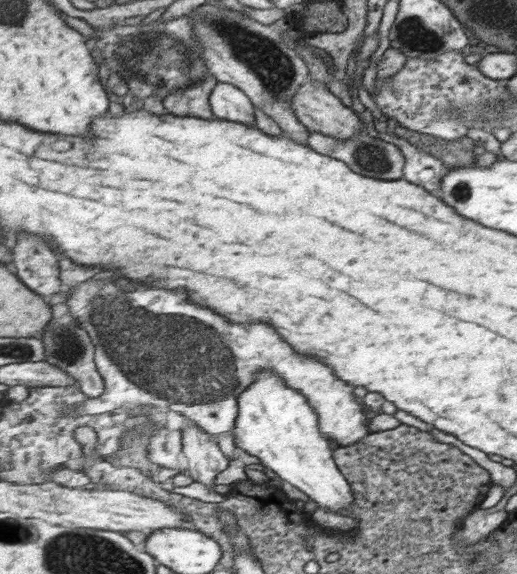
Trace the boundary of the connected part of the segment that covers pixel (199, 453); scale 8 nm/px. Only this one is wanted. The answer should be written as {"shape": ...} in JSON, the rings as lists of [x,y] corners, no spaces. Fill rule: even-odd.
{"shape":[[[197,425],[182,430],[182,450],[188,458],[189,474],[196,482],[214,488],[214,479],[230,467],[230,460],[220,451],[214,436]]]}

